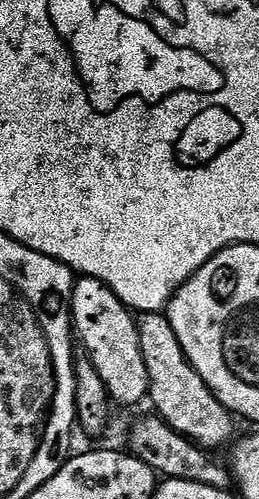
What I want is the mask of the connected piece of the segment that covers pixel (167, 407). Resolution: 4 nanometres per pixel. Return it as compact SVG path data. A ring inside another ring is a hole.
M163 312L141 313L136 322L136 331L148 372L148 397L156 408L153 410L174 431L209 451L216 451L223 441L231 442L233 414L222 403L218 403L202 377L194 371L167 316Z

